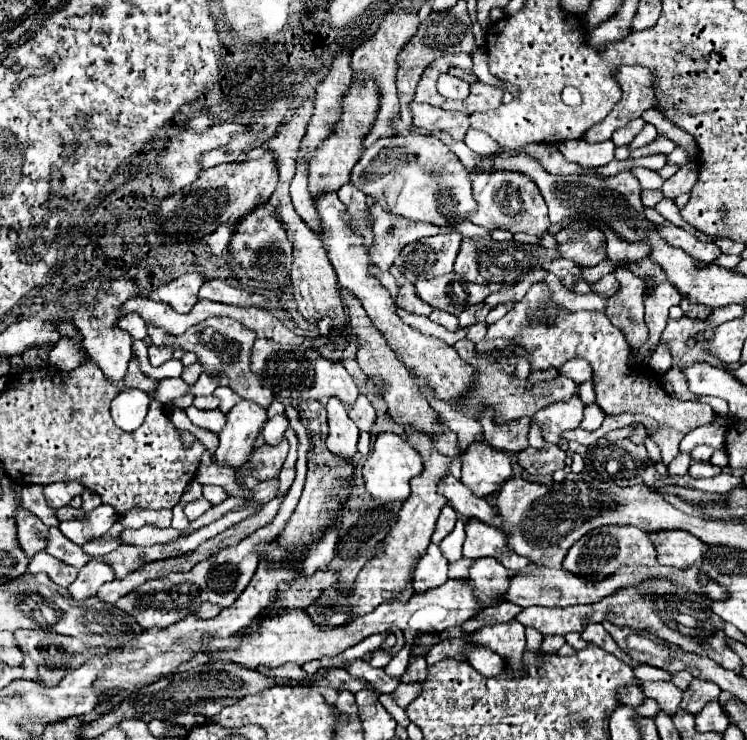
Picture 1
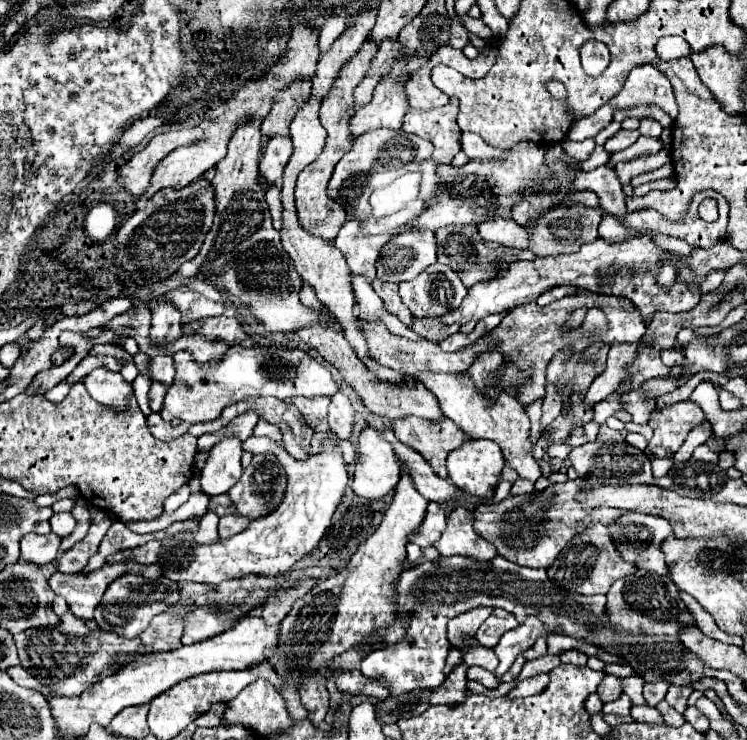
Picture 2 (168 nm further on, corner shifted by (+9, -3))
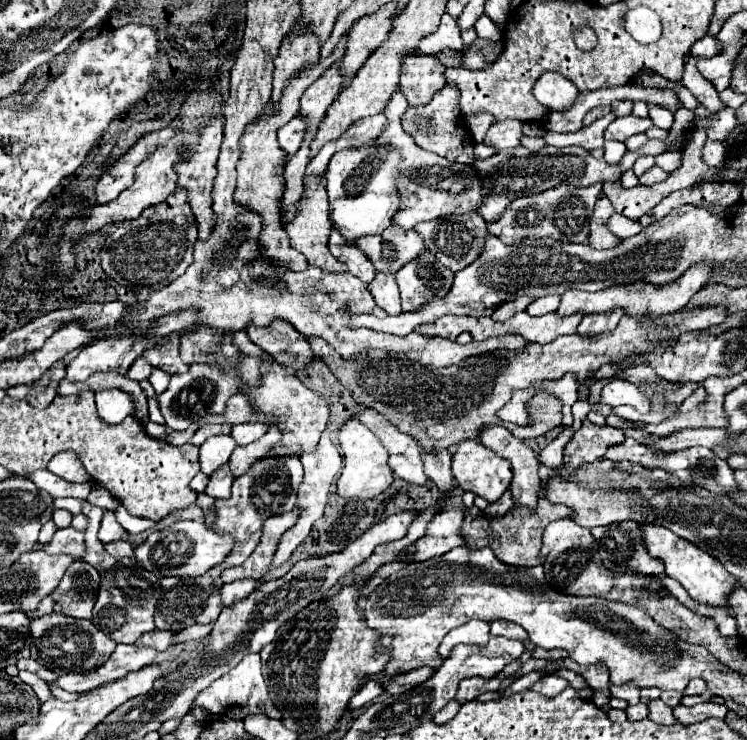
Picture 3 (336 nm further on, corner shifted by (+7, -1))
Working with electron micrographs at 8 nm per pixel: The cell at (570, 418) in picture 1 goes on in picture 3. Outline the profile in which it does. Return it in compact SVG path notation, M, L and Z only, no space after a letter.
M612 309L610 313L602 313L602 315L586 315L578 327L580 335L598 335L604 331L610 331L618 325L620 317L622 317L622 309Z

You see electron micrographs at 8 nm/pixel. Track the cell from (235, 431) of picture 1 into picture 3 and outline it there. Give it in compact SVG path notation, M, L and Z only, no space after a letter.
M222 465L214 475L210 475L210 483L206 487L206 495L214 497L214 499L226 499L226 497L230 497L232 483L234 483L234 477L230 473L230 467Z

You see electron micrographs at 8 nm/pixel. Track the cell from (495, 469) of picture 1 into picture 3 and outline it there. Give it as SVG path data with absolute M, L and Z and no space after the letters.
M476 439L458 443L458 451L452 459L452 473L464 491L472 491L488 503L498 501L512 481L510 463Z

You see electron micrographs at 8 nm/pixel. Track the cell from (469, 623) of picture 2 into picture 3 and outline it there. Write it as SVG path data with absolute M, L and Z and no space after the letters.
M472 619L466 625L460 625L456 629L452 629L444 641L440 643L438 655L442 659L450 657L450 651L460 645L460 643L472 643L472 645L486 645L486 641L490 639L490 625L480 621L480 619Z

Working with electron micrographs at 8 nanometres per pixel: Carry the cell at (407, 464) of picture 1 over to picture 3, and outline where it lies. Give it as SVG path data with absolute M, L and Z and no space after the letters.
M352 417L338 429L338 447L340 447L340 453L344 459L344 469L342 469L342 475L336 485L336 493L340 497L344 497L344 499L374 499L376 495L380 495L382 491L386 491L390 487L390 483L394 481L394 475L386 463L388 453L382 447L382 443L378 441L378 437L364 425L360 425L358 419Z

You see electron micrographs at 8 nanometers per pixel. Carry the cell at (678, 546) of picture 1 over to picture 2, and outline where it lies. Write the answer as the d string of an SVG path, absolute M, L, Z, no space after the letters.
M626 513L614 525L608 525L608 531L610 531L620 555L626 561L636 563L640 569L650 569L650 571L656 571L658 575L668 575L668 563L666 563L660 547L662 547L666 537L674 535L674 531L666 519L642 515L642 513Z

